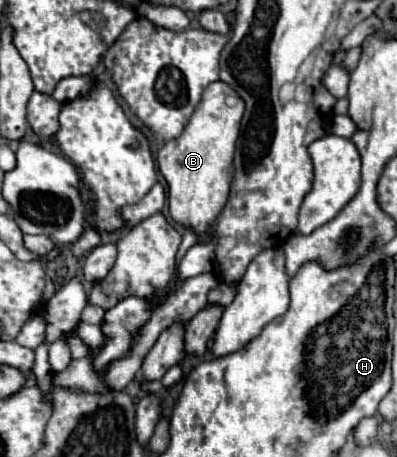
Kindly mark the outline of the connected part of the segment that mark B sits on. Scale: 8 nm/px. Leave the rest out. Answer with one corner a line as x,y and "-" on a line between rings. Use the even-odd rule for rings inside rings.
221,80
209,84
203,92
201,104
199,108
193,112
189,124
185,126
183,134
177,140
167,142
157,156
157,164
161,174
167,180
169,186
169,212
171,218
177,224
183,226
191,226
197,234
199,240
207,238
207,230
209,226
215,222
215,218
219,216
221,208
225,206
227,198
229,198
229,180
233,180
233,152
239,140
239,132
241,132
241,116
245,114
245,100
241,100
241,96
237,96
237,92
233,92
233,88
229,84
221,84

